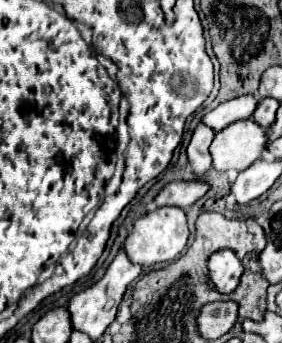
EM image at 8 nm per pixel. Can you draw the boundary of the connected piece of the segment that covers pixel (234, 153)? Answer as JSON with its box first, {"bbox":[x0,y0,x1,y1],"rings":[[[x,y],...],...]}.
{"bbox":[210,119,266,171],"rings":[[[252,119],[228,125],[214,137],[210,145],[212,163],[216,171],[228,169],[244,171],[246,167],[250,167],[252,161],[256,161],[262,155],[264,149],[266,149],[266,133]]]}

